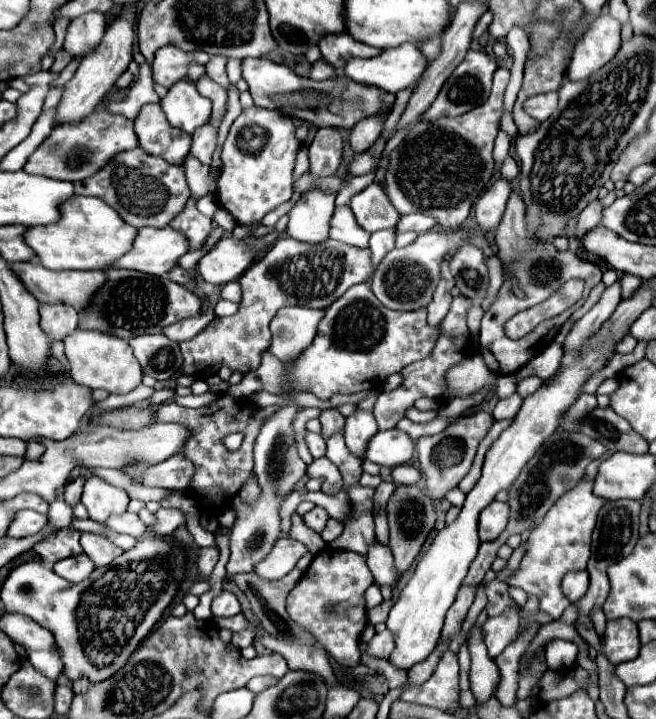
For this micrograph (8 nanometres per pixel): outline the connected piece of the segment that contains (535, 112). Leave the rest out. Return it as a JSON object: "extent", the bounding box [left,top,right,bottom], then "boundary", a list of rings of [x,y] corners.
{"extent":[525,93,557,121],"boundary":[[[543,93],[543,95],[535,95],[531,99],[525,101],[525,111],[535,117],[537,121],[545,121],[553,115],[553,111],[557,109],[557,93]]]}

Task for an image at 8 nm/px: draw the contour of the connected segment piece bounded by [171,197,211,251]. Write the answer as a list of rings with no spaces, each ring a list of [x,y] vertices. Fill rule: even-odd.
[[[191,197],[183,209],[181,215],[177,215],[171,221],[171,227],[179,233],[183,233],[187,237],[189,243],[189,251],[197,251],[201,249],[201,245],[205,243],[205,239],[211,233],[211,219],[205,217],[197,207],[195,207],[195,199]]]

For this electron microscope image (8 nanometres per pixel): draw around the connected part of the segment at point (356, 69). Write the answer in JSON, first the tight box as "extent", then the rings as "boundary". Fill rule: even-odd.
{"extent":[343,43,425,93],"boundary":[[[413,43],[385,49],[381,55],[371,57],[371,59],[349,57],[345,61],[345,67],[343,67],[343,75],[353,79],[355,83],[361,83],[367,87],[377,87],[377,89],[383,89],[387,93],[397,93],[397,91],[409,87],[413,81],[417,81],[423,75],[423,71],[425,71],[425,57],[421,55],[421,51]]]}

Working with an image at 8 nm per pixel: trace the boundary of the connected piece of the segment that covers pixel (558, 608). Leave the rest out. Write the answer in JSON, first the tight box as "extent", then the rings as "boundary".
{"extent":[509,479,605,619],"boundary":[[[581,479],[553,505],[553,509],[549,509],[547,517],[531,531],[519,571],[509,579],[509,585],[521,587],[525,593],[539,597],[539,609],[551,619],[559,619],[571,605],[571,601],[561,593],[561,579],[565,577],[565,573],[583,571],[587,567],[591,555],[591,533],[595,529],[597,513],[603,503],[605,499],[593,495],[593,481]]]}

